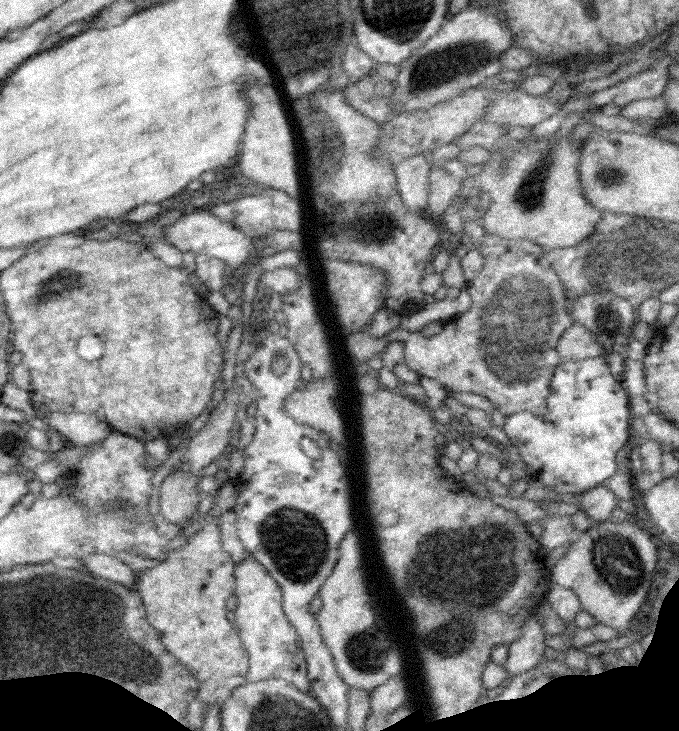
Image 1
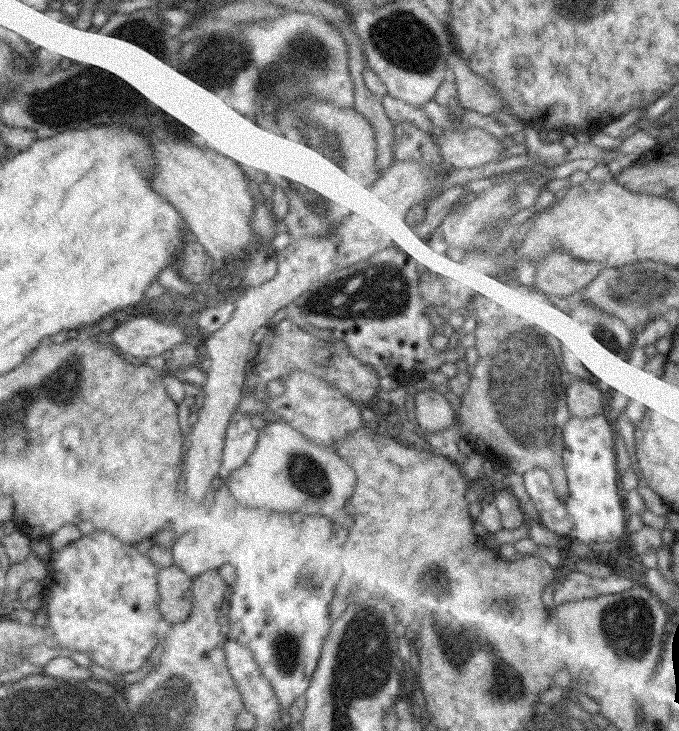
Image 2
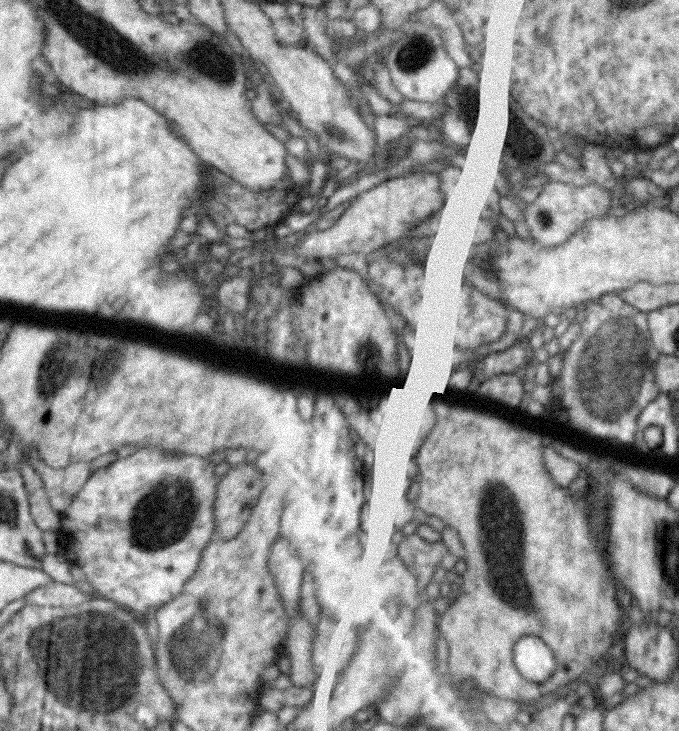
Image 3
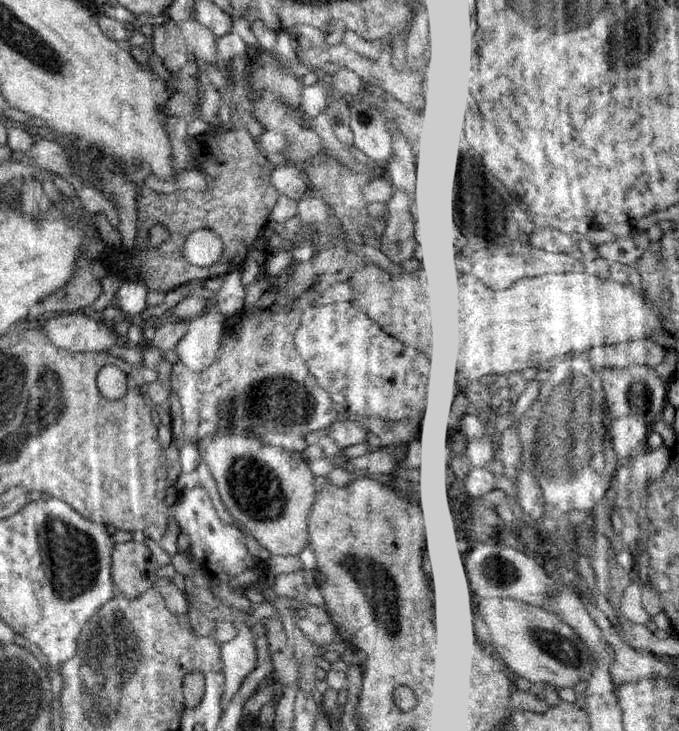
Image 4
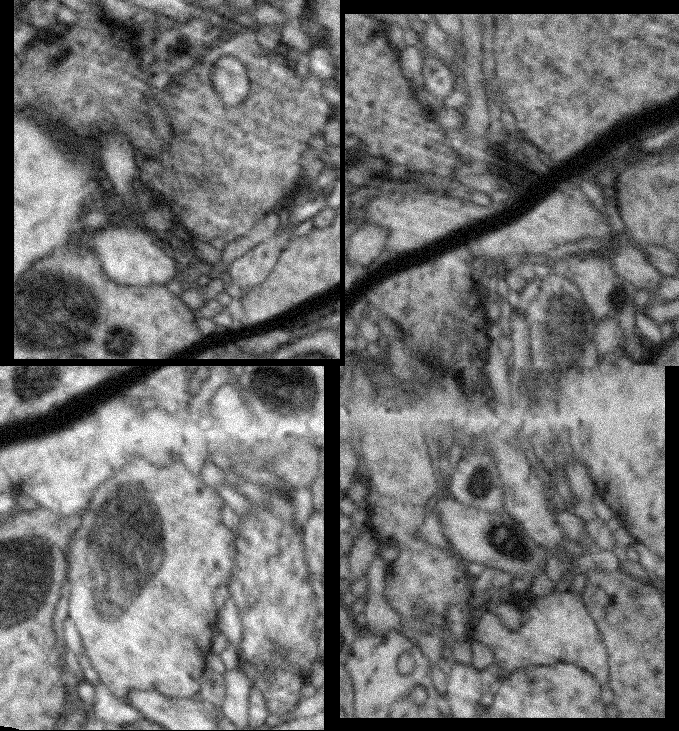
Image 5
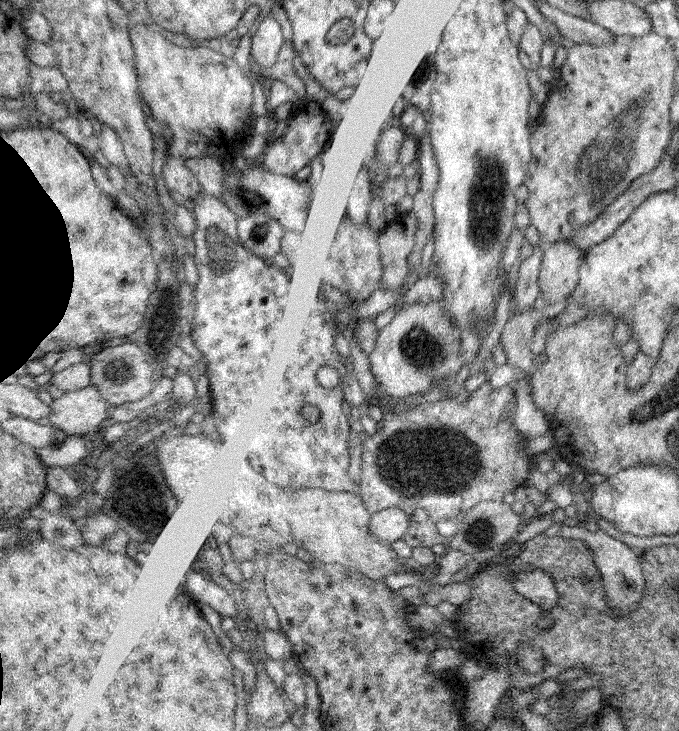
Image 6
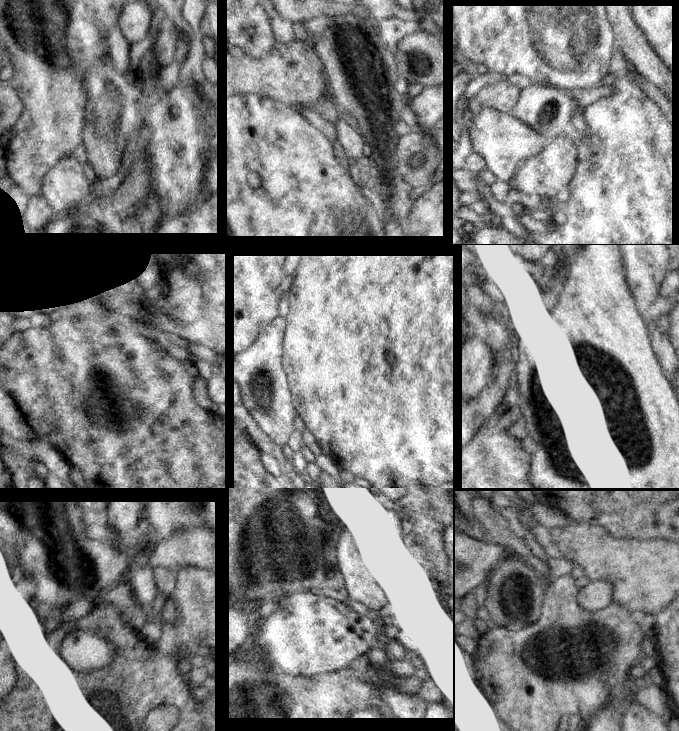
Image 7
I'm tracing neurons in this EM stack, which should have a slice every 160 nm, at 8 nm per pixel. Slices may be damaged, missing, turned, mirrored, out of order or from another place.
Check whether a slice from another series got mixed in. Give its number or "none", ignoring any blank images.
none

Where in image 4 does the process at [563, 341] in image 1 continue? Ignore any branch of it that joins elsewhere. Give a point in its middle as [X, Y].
[628, 433]

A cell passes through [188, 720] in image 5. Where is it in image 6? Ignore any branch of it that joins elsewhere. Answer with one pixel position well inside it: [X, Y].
[623, 18]

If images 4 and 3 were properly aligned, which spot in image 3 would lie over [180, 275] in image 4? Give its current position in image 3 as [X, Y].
[238, 231]

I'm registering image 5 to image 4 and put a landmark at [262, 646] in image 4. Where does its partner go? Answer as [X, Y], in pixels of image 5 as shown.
[293, 559]

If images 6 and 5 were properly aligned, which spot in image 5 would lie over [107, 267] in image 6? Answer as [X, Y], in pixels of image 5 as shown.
[601, 436]

